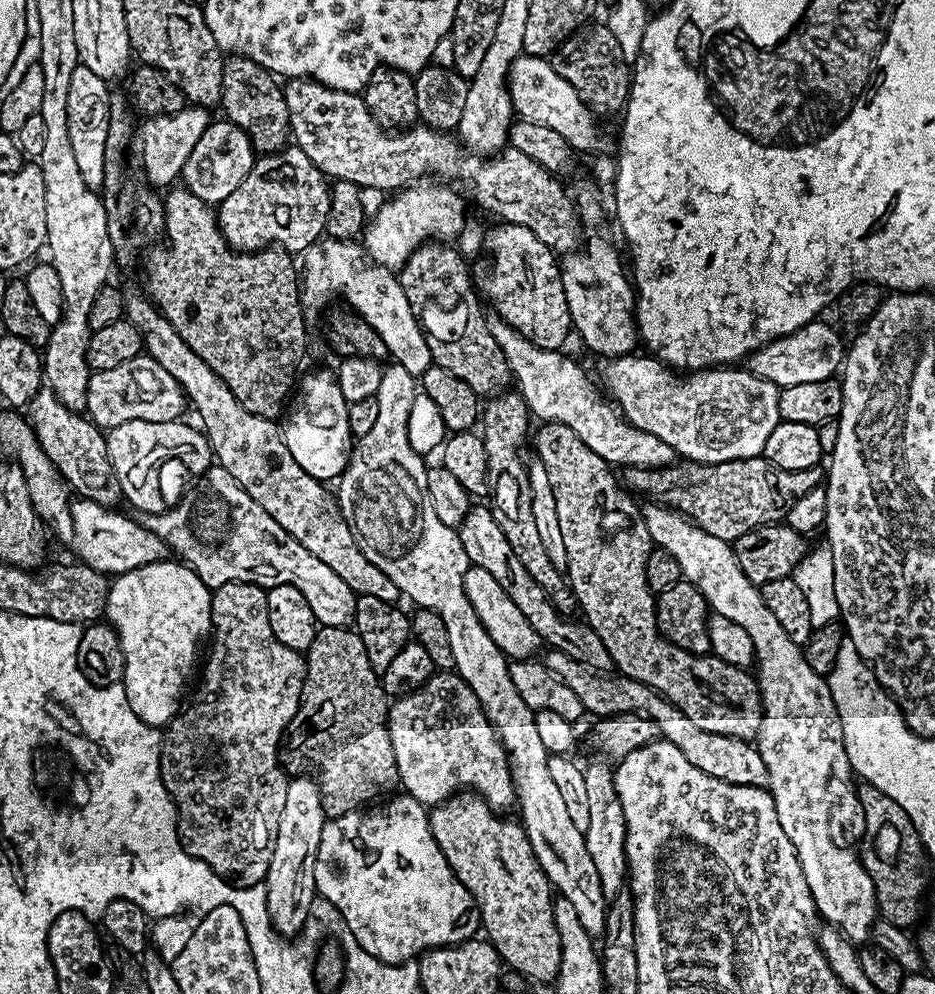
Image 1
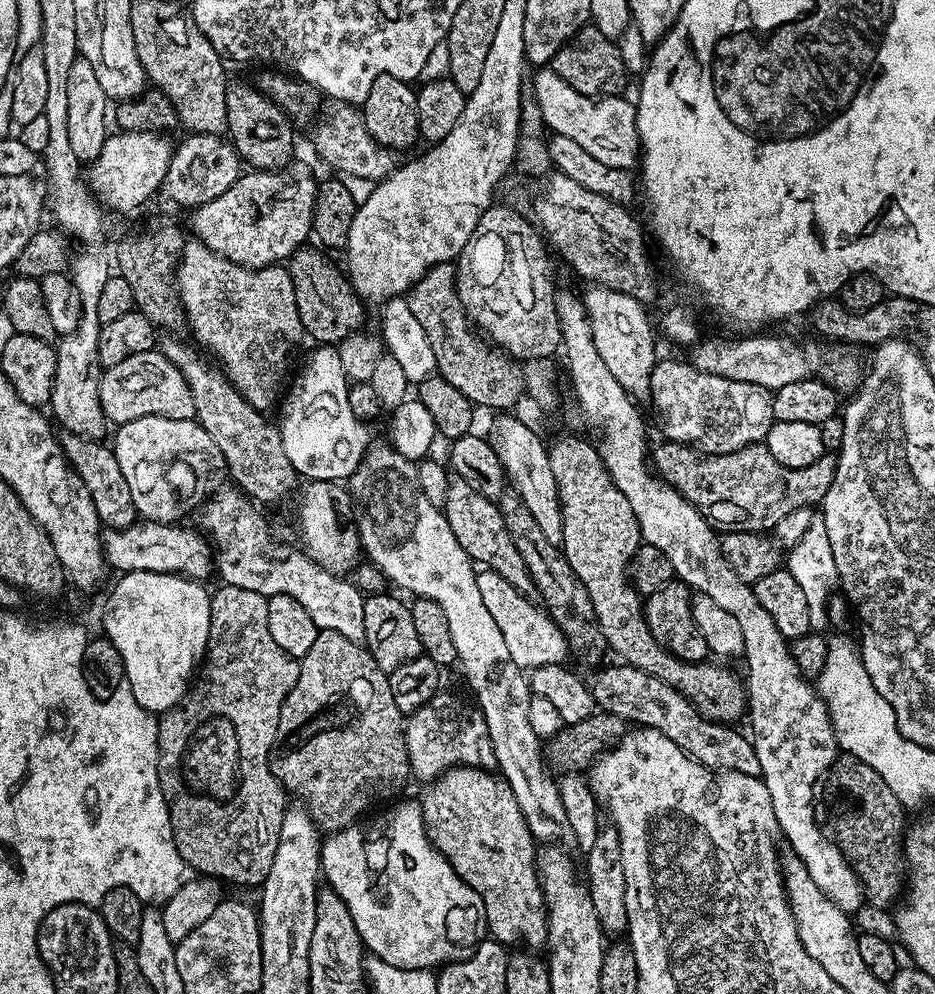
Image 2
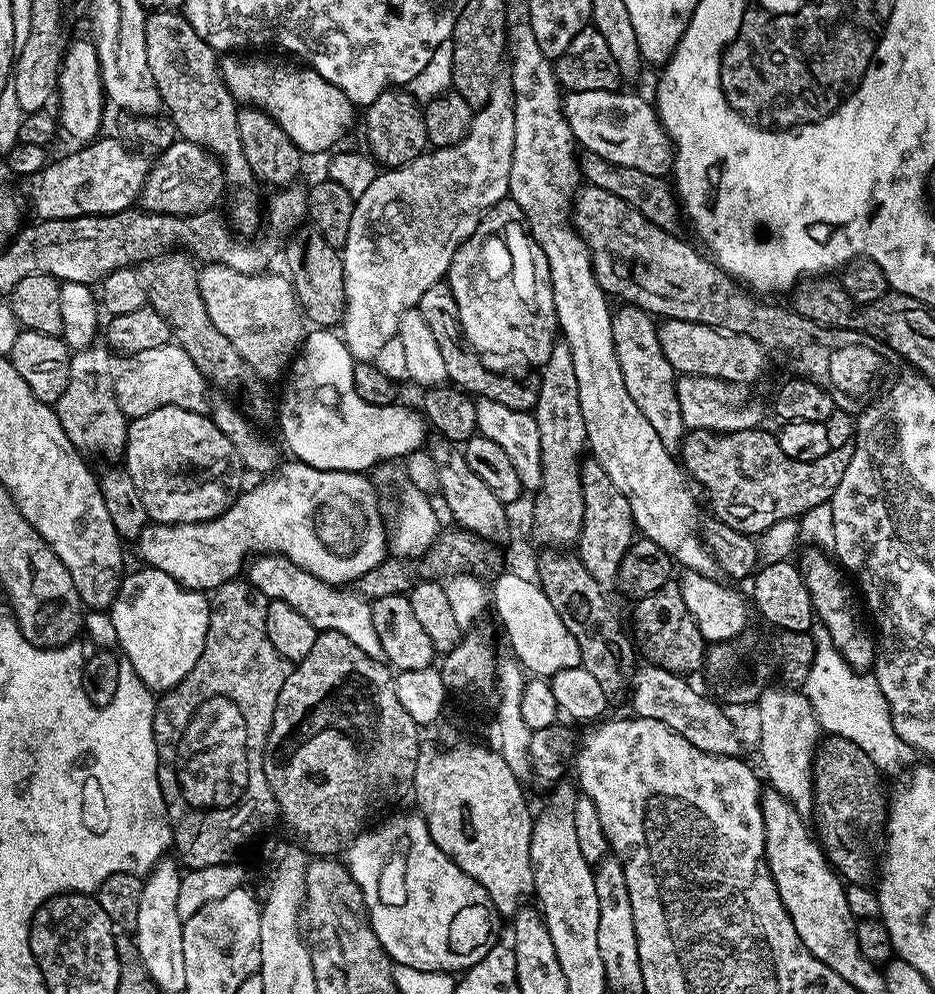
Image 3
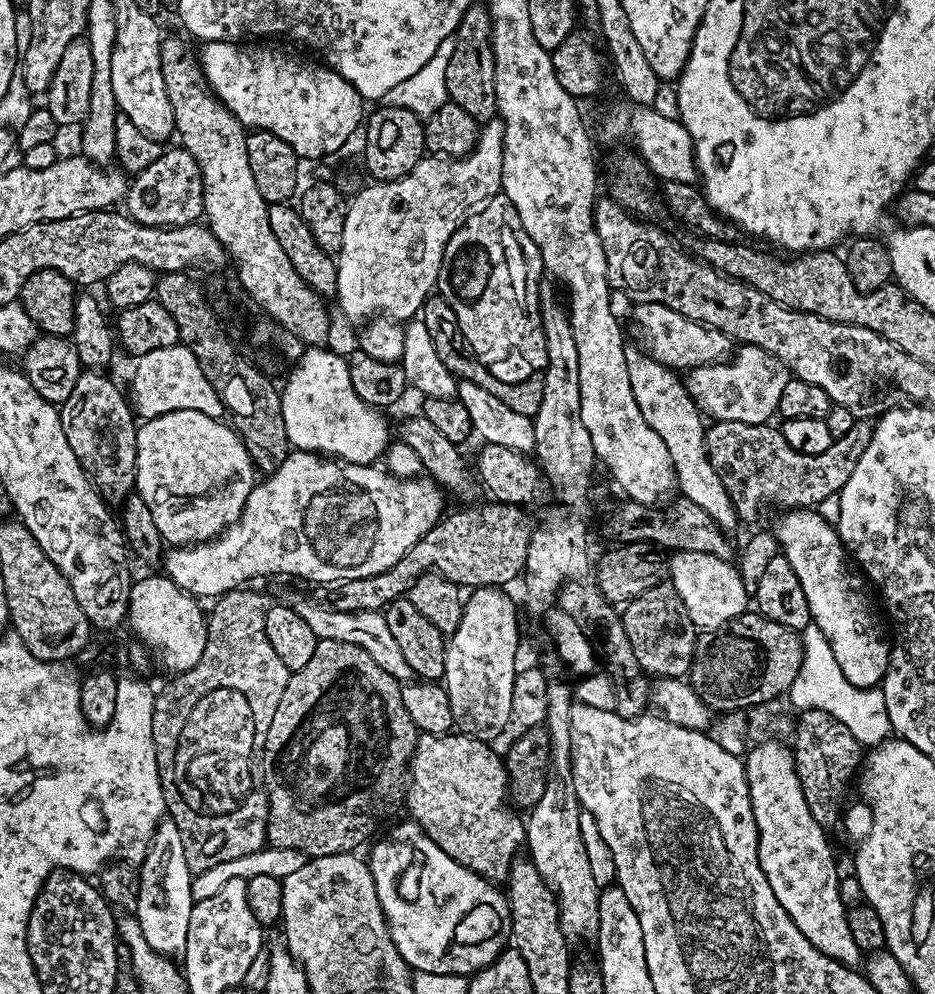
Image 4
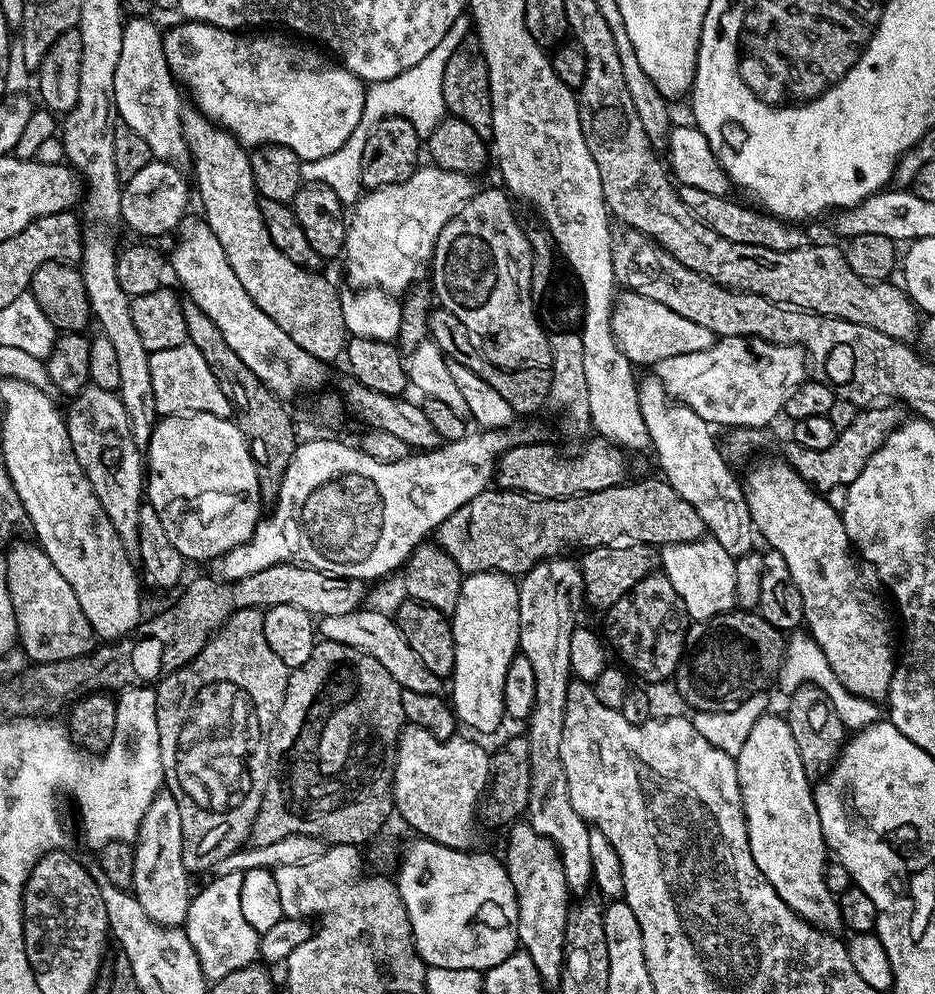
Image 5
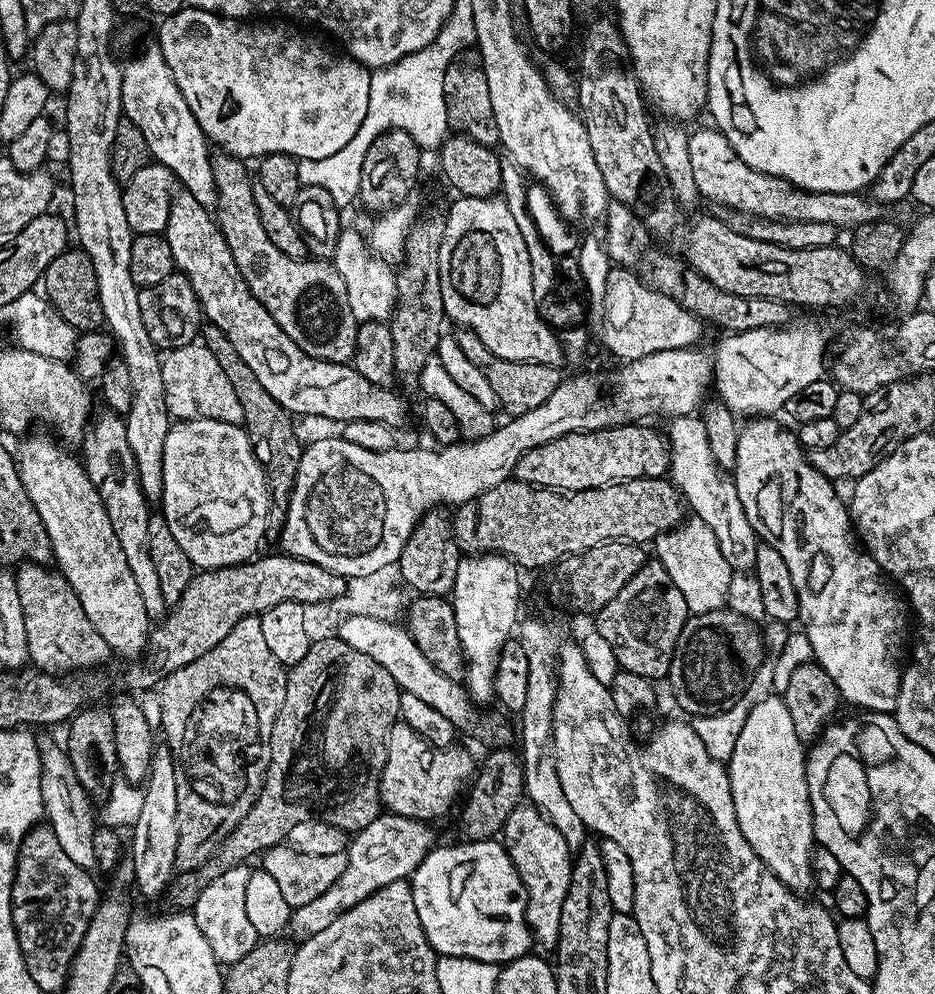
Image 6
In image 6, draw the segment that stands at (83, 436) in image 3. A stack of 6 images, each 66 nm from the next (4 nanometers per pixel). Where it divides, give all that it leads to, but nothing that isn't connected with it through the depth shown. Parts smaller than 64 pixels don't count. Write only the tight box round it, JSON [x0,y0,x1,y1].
[82,410,166,618]

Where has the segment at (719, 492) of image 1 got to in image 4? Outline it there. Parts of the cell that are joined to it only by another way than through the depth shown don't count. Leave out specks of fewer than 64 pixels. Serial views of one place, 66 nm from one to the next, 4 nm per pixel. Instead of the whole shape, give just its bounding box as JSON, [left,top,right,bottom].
[704,418,873,521]

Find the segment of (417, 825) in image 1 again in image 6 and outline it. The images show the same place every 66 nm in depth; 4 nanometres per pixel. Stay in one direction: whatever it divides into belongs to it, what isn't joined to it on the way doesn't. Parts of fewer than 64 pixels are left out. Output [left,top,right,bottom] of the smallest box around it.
[410,838,534,966]

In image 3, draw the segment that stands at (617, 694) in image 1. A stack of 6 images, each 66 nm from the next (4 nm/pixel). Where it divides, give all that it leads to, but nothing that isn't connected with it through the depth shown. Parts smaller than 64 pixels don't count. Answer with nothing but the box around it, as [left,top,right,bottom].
[630,662,741,756]

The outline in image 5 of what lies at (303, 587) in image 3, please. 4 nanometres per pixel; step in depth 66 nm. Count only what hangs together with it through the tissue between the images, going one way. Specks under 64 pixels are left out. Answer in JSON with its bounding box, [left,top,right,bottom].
[318,610,441,694]

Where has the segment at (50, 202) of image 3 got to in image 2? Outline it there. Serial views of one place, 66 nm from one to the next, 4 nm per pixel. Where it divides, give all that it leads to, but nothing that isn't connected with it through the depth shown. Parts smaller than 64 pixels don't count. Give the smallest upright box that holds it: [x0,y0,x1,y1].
[86,130,174,212]

